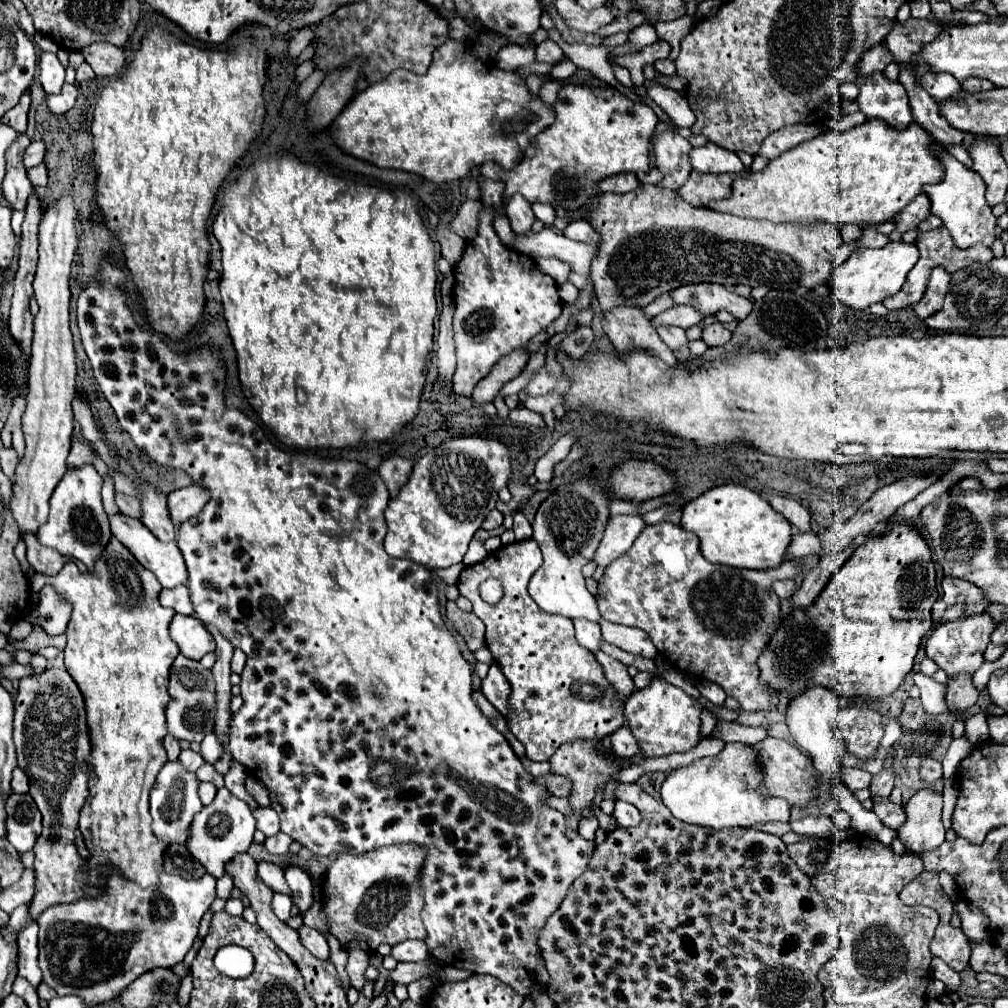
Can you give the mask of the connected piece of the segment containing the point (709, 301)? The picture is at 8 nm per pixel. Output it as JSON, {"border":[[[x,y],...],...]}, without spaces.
{"border":[[[693,283],[677,287],[675,291],[671,291],[671,299],[675,305],[695,307],[703,317],[715,315],[717,311],[725,309],[737,319],[745,319],[753,309],[753,303],[749,299],[715,283]]]}

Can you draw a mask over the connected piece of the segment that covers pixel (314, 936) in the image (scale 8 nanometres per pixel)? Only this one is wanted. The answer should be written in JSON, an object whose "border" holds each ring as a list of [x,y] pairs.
{"border":[[[301,925],[297,931],[299,931],[299,935],[301,935],[301,943],[303,943],[315,957],[319,957],[319,959],[327,959],[327,957],[329,957],[329,945],[327,945],[325,937],[323,937],[319,931],[315,931],[315,929],[307,927],[307,925]]]}

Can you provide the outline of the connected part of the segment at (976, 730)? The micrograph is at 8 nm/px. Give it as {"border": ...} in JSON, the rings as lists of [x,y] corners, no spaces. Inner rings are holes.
{"border":[[[978,713],[969,717],[965,721],[964,734],[971,743],[978,744],[989,737],[989,728],[987,716],[984,713]]]}

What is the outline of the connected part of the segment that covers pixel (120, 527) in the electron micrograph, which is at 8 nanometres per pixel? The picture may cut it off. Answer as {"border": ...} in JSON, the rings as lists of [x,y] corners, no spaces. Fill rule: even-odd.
{"border":[[[115,515],[109,517],[111,521],[111,531],[117,539],[121,539],[121,543],[125,543],[125,547],[129,547],[129,551],[133,551],[133,555],[137,557],[137,561],[147,567],[149,571],[153,571],[159,579],[159,583],[167,589],[173,589],[177,585],[183,585],[187,581],[187,567],[185,567],[185,559],[177,547],[175,541],[171,543],[161,543],[139,519],[131,519],[127,515]]]}

